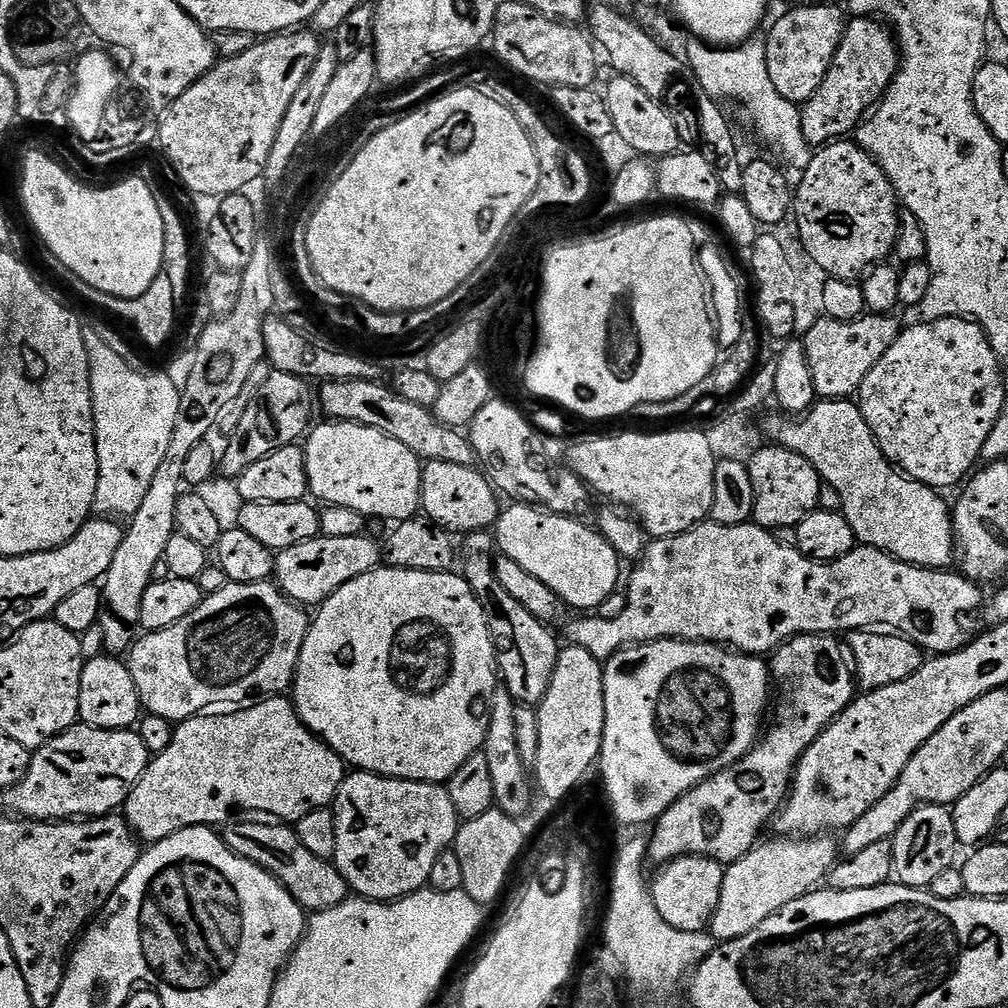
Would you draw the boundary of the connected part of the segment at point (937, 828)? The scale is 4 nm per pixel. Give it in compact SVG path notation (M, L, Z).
M925 804L924 807L914 810L914 814L910 814L906 822L902 822L891 841L895 879L907 888L931 889L934 878L938 878L942 870L957 863L958 834L954 834L952 813L943 804Z

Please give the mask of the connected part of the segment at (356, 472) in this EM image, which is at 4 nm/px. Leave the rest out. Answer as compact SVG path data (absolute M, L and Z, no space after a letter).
M346 420L323 422L303 441L308 491L325 505L346 506L383 522L411 520L421 511L422 461L398 438Z

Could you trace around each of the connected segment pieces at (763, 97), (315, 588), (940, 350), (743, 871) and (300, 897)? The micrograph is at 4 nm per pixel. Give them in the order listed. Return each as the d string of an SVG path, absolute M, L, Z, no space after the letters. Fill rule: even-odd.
M753 38L735 46L695 43L688 48L686 64L690 72L693 72L692 76L701 90L717 102L737 100L752 115L761 138L781 156L779 159L789 169L797 168L797 173L804 173L812 161L814 145L808 141L806 134L802 134L804 116L801 105L790 102L790 98L782 98L782 94L778 94L778 89L770 78L770 70L766 70L764 40Z
M368 534L354 538L318 535L310 542L298 542L298 546L290 546L275 553L275 558L274 580L280 591L297 606L319 606L346 582L381 567L382 544L379 539Z
M951 316L929 324L909 324L901 331L894 346L890 346L890 350L886 350L886 354L882 354L882 358L878 358L878 366L874 366L874 370L870 370L870 374L866 374L866 382L862 382L858 393L860 413L862 418L866 418L866 426L870 426L882 454L904 475L918 483L927 484L935 490L952 488L961 479L960 484L977 467L982 454L982 446L986 446L986 438L990 438L990 430L994 430L994 422L998 422L998 414L1002 414L1002 402L1006 398L1003 371L1005 372L1005 369L1002 367L1000 359L994 354L986 334L973 320L963 320L957 316Z
M776 838L769 844L757 843L741 860L724 870L722 898L714 910L710 931L717 941L737 940L754 926L766 922L770 914L782 910L790 902L802 898L825 879L838 860L838 844L832 838Z
M260 818L244 819L248 820L237 819L223 829L222 835L228 843L229 850L262 866L270 875L278 878L278 882L282 882L284 889L300 903L305 913L337 908L342 901L349 899L349 886L335 863L310 854L310 850L306 850L306 846L298 842L295 827L284 822L265 822Z

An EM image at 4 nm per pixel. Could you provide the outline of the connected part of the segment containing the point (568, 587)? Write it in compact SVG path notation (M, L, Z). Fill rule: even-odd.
M509 503L501 511L499 520L494 525L496 547L503 555L514 558L522 570L530 570L534 578L546 582L554 594L558 594L569 609L588 608L594 610L605 598L610 598L612 592L617 591L620 580L620 564L622 557L610 546L610 542L595 527L587 528L579 524L579 519L572 516L555 516L539 506L531 504Z

